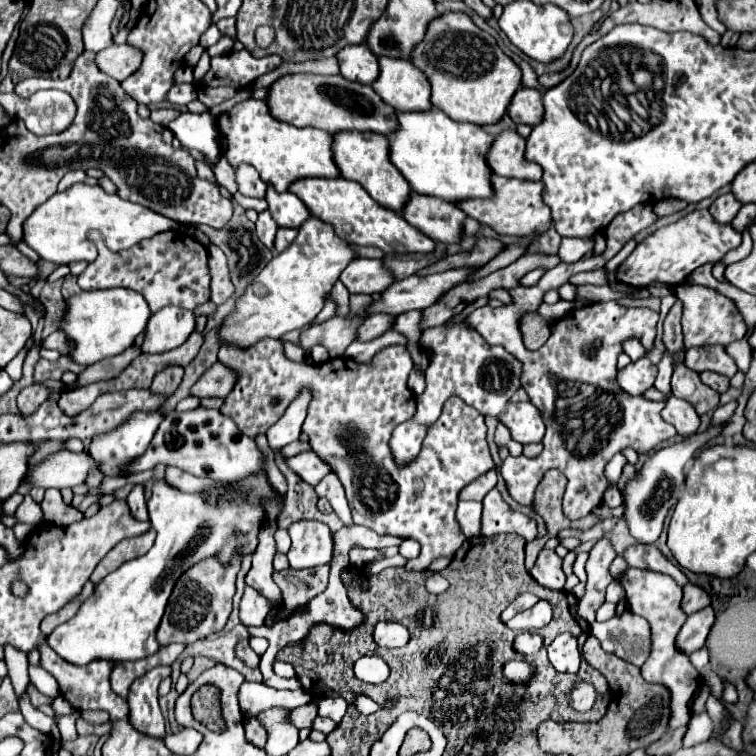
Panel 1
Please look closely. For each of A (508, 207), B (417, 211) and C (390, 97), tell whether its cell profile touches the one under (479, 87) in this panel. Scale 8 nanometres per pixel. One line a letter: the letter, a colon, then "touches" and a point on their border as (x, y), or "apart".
A: apart
B: apart
C: touches (426, 79)

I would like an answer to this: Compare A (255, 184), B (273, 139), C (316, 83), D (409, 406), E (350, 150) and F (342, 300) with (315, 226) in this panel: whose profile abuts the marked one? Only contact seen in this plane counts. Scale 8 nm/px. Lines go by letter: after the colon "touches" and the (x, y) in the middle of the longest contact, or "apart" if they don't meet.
A: apart
B: apart
C: apart
D: touches (249, 347)
E: apart
F: touches (333, 287)

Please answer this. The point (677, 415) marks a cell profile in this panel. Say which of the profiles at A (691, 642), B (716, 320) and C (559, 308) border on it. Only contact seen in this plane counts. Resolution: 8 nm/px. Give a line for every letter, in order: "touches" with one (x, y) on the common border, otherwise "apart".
A: apart
B: apart
C: apart

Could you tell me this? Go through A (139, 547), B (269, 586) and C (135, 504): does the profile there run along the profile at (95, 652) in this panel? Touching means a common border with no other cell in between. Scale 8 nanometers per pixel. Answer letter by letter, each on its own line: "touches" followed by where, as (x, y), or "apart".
A: touches (132, 558)
B: touches (258, 537)
C: touches (147, 511)

